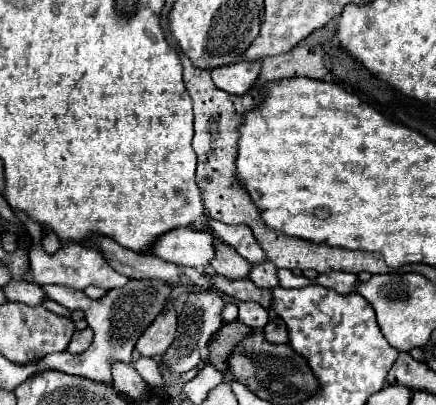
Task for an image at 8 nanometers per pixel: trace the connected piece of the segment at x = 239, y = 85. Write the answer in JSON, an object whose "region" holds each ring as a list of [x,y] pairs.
{"region":[[[241,61],[241,63],[233,63],[227,67],[213,69],[211,79],[219,89],[223,89],[231,95],[243,95],[255,85],[259,71],[261,71],[259,61],[253,61],[253,63]]]}

